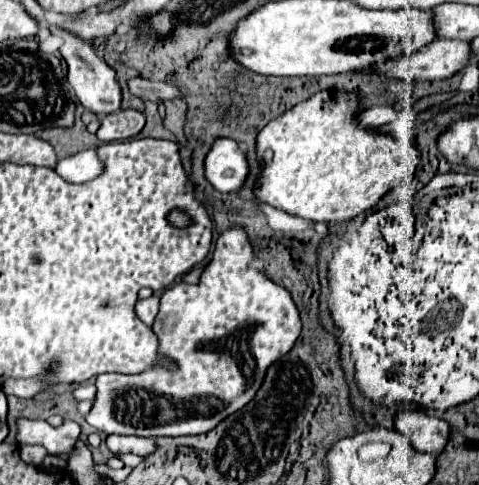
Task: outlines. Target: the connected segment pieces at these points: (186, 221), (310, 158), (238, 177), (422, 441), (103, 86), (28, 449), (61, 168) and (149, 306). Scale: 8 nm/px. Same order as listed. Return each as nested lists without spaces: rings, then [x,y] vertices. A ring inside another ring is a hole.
[[[173,209],[169,215],[167,215],[167,221],[169,225],[177,227],[177,229],[185,229],[189,225],[193,225],[193,221],[189,219],[189,215],[183,211],[183,209]]]
[[[337,89],[319,91],[307,101],[269,121],[257,135],[257,157],[263,165],[263,175],[255,189],[257,199],[287,211],[289,215],[297,215],[309,221],[347,221],[371,209],[387,191],[397,187],[403,179],[413,179],[421,161],[417,143],[403,145],[391,135],[361,127],[357,121],[359,105],[361,99],[355,93]]]
[[[217,139],[205,159],[205,177],[221,193],[237,193],[249,175],[245,151],[231,139]]]
[[[399,409],[394,427],[401,435],[409,437],[417,451],[441,453],[449,439],[449,425],[439,417],[431,417],[418,409]]]
[[[49,25],[49,31],[57,37],[63,39],[63,45],[61,45],[61,55],[63,59],[67,61],[67,81],[71,83],[71,87],[75,89],[75,95],[79,97],[81,105],[93,113],[97,113],[99,117],[103,115],[109,115],[113,111],[119,109],[121,105],[121,87],[117,83],[117,77],[115,77],[115,71],[97,55],[97,51],[93,49],[91,43],[85,43],[81,37],[69,33],[67,29],[63,27],[57,27],[57,25]]]
[[[21,445],[21,457],[23,457],[27,463],[39,465],[39,463],[43,463],[43,459],[47,457],[47,451],[45,451],[43,445]]]
[[[89,149],[89,151],[81,151],[77,155],[65,157],[57,163],[55,171],[69,183],[85,183],[95,179],[97,175],[101,175],[105,167],[101,165],[101,159],[97,155],[97,151]]]
[[[151,295],[149,299],[143,299],[143,301],[139,301],[139,303],[135,305],[135,313],[137,313],[137,317],[139,317],[145,325],[151,325],[151,323],[153,323],[157,311],[159,311],[159,297],[157,297],[157,295]]]

